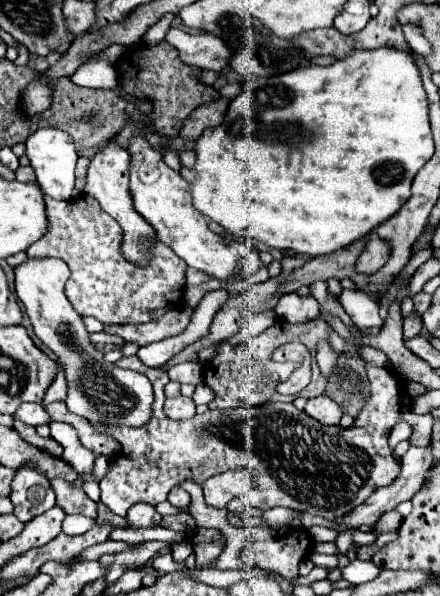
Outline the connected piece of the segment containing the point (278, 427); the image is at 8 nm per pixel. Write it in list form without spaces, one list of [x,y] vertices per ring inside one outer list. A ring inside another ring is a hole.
[[[137,355],[123,357],[117,361],[119,367],[133,369],[139,373],[145,373],[155,389],[155,403],[153,403],[153,417],[145,427],[131,429],[131,427],[105,427],[105,425],[93,425],[101,433],[109,433],[119,443],[123,445],[123,455],[135,463],[123,465],[123,467],[109,467],[107,475],[101,479],[101,503],[107,505],[115,515],[125,517],[127,509],[135,503],[161,503],[163,497],[171,491],[171,487],[183,483],[183,481],[193,481],[197,485],[203,485],[207,477],[213,477],[215,473],[229,471],[229,469],[239,469],[247,467],[253,471],[257,479],[257,509],[265,511],[271,507],[293,507],[297,511],[307,511],[311,515],[321,515],[325,519],[335,519],[343,517],[343,513],[349,513],[355,509],[355,505],[361,505],[377,487],[389,485],[395,481],[395,477],[401,471],[399,461],[395,459],[393,449],[389,447],[387,439],[395,423],[399,421],[399,399],[403,391],[403,379],[397,371],[391,367],[377,367],[365,363],[367,377],[371,383],[371,397],[367,399],[363,411],[355,417],[353,425],[343,429],[343,427],[327,427],[317,421],[313,421],[305,411],[299,411],[293,403],[265,403],[253,409],[227,409],[227,411],[207,411],[203,415],[195,415],[193,419],[187,421],[171,421],[163,413],[163,401],[165,393],[163,387],[169,383],[167,371],[163,369],[153,369],[141,363]],[[241,451],[249,451],[253,459],[241,461]]]

